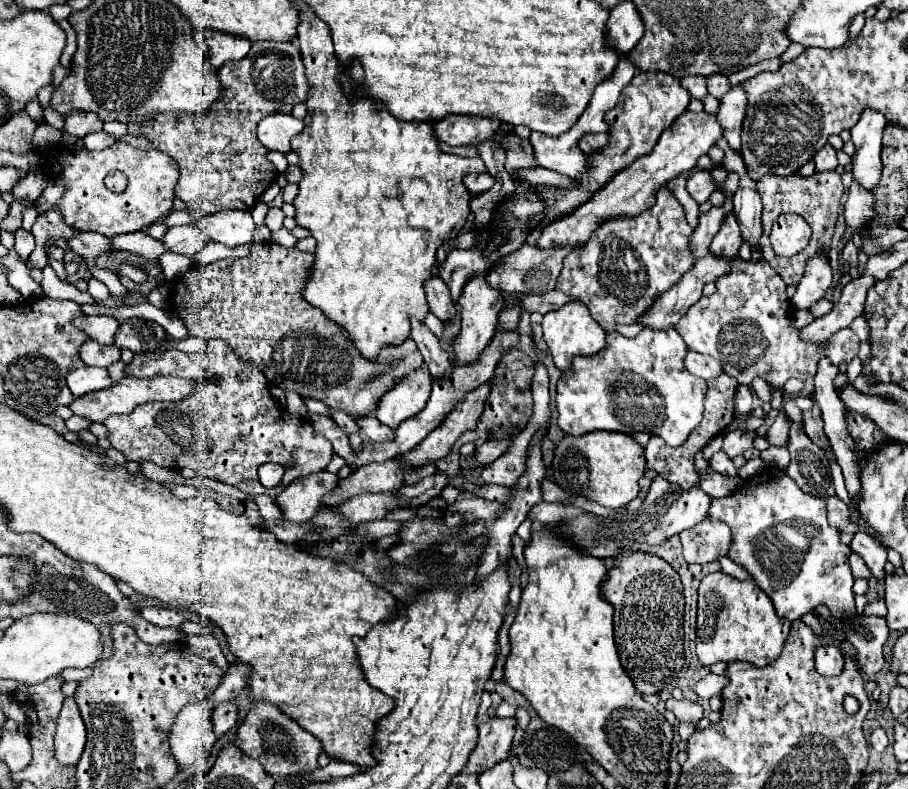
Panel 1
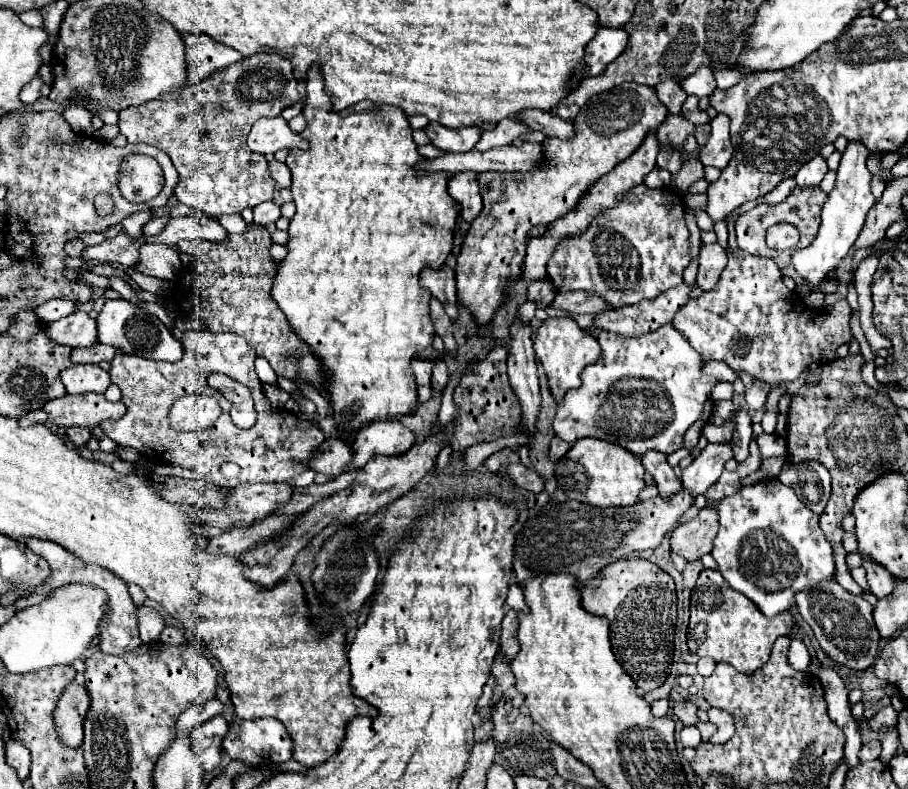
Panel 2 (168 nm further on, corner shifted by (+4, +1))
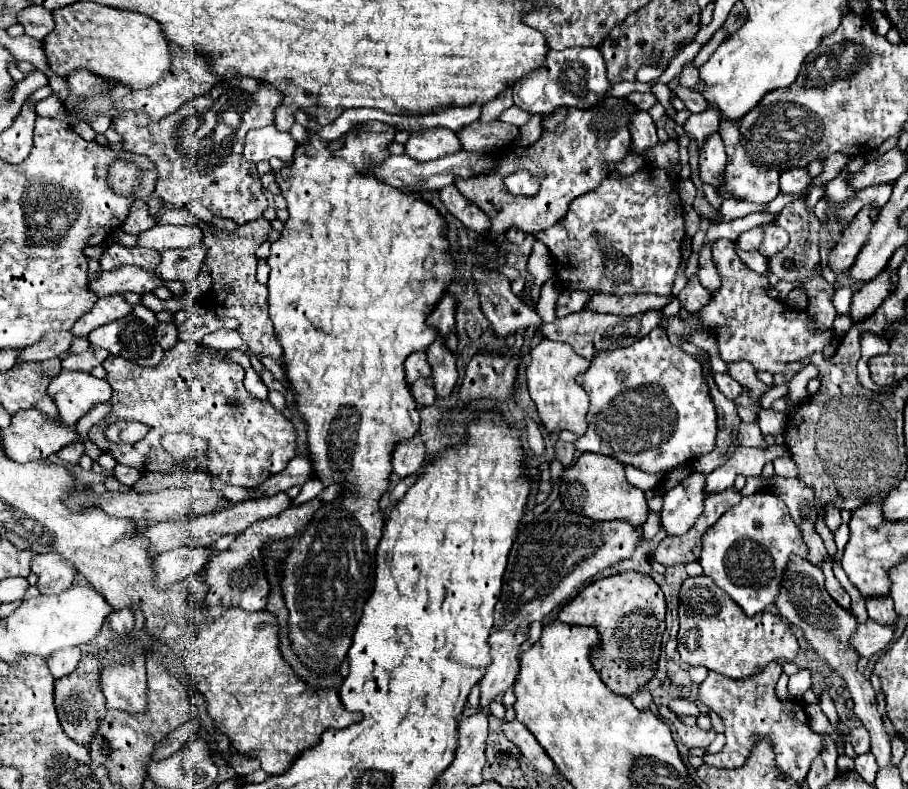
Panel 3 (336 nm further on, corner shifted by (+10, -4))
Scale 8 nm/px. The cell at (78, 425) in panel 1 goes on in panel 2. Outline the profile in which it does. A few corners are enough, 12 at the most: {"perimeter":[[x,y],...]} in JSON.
{"perimeter":[[67,428],[67,436],[77,448],[89,442],[91,432]]}

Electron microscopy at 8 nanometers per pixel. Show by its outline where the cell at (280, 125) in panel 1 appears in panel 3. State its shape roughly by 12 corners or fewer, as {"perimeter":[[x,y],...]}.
{"perimeter":[[275,125],[247,133],[243,157],[293,161],[297,143]]}

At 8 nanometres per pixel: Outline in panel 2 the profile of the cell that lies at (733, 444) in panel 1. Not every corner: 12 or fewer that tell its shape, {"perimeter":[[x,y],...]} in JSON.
{"perimeter":[[707,444],[683,470],[693,498],[719,480],[729,444]]}

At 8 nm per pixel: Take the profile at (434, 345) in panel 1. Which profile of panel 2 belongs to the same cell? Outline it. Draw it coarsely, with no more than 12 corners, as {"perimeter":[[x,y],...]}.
{"perimeter":[[437,360],[431,386],[441,392],[447,386],[447,366]]}

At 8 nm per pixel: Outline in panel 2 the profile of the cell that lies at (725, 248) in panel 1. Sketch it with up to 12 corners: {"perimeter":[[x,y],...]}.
{"perimeter":[[701,246],[697,286],[705,292],[719,282],[727,252]]}

